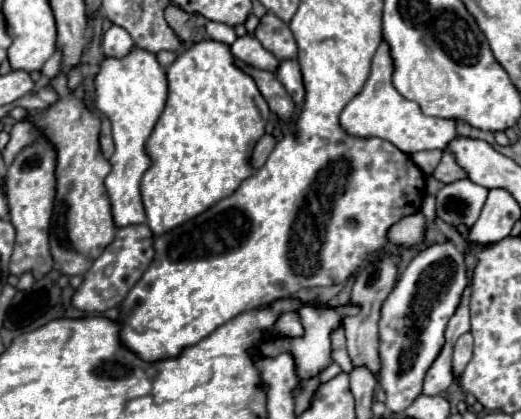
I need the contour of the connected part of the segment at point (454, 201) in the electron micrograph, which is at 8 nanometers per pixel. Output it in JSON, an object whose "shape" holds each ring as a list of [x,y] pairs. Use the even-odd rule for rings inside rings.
{"shape":[[[458,180],[446,184],[436,196],[436,214],[440,220],[450,224],[454,230],[464,222],[466,228],[478,220],[488,188],[474,184],[472,180]]]}

